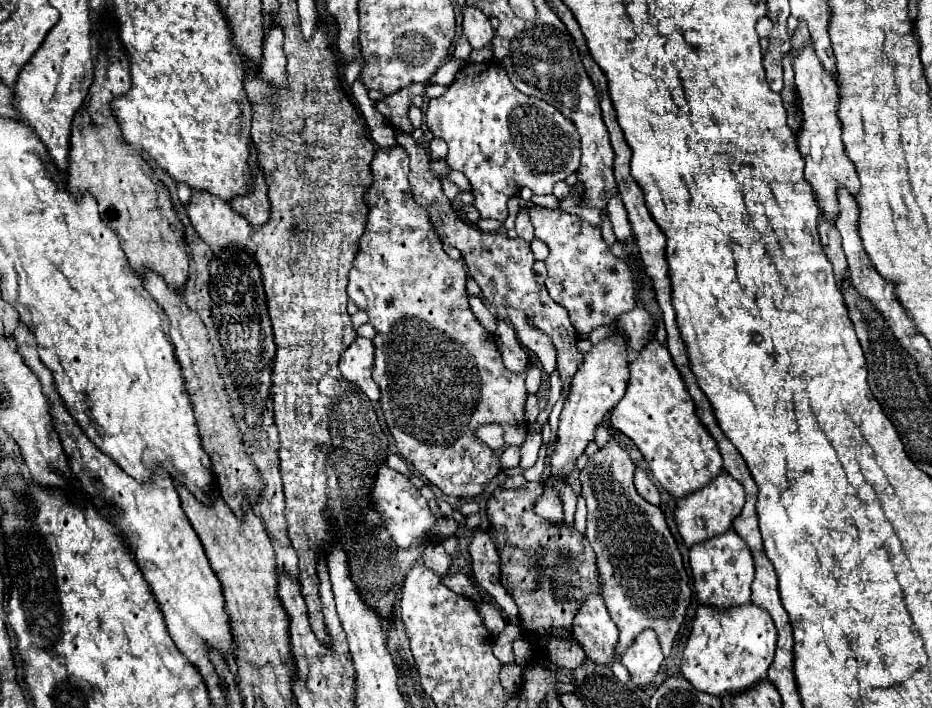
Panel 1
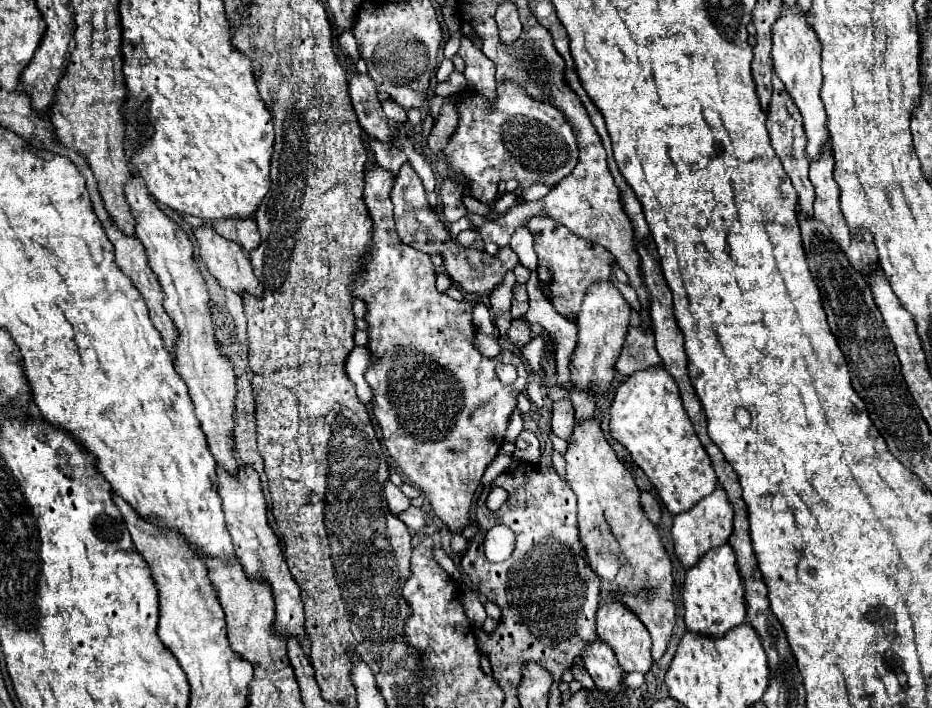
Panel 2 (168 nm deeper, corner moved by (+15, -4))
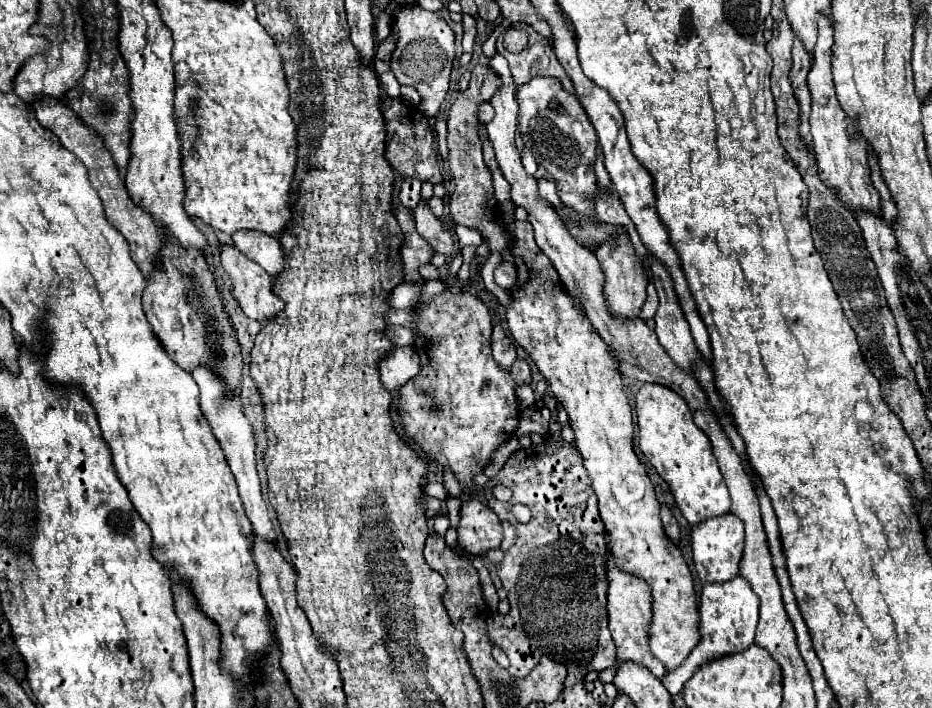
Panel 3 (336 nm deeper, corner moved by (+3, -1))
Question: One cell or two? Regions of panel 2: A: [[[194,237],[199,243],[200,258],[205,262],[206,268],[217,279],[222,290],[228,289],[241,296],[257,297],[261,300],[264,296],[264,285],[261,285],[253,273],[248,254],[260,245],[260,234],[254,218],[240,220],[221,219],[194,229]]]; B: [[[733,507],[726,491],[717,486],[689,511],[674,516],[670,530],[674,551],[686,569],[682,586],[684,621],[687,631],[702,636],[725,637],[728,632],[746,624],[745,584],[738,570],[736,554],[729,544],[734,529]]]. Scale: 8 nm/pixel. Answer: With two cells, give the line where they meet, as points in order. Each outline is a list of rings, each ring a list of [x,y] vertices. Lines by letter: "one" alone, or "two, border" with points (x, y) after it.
A: two, border (210, 224), (216, 232), (226, 239), (235, 242), (247, 254)
B: two, border (728, 544), (726, 543), (710, 551), (698, 563), (686, 570)

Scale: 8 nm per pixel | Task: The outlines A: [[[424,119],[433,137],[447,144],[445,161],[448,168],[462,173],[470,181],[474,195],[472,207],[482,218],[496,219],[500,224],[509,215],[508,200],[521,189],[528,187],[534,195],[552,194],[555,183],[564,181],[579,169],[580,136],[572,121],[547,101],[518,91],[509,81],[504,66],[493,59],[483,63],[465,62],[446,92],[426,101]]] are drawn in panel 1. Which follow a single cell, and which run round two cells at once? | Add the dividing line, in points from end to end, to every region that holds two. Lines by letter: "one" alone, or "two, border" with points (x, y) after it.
A: one

